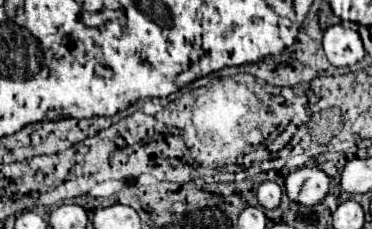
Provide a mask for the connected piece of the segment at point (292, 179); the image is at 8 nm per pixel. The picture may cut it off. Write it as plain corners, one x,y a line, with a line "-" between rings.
300,167
286,177
286,195
306,207
318,205
328,193
330,179
316,167

